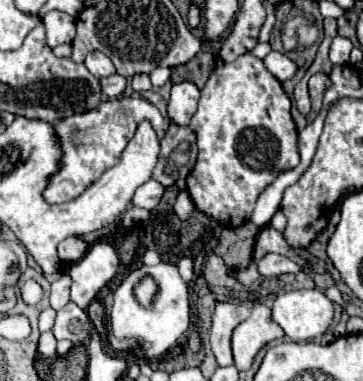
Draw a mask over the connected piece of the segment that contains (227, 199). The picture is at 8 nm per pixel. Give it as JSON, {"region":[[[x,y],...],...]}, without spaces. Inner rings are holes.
{"region":[[[240,55],[236,61],[218,67],[208,77],[200,91],[198,111],[190,121],[190,129],[198,139],[198,161],[186,179],[188,193],[198,211],[218,219],[224,227],[244,225],[254,211],[258,195],[274,181],[274,177],[300,163],[296,145],[298,133],[290,117],[290,99],[284,93],[282,83],[264,67],[262,59],[252,55]]]}

